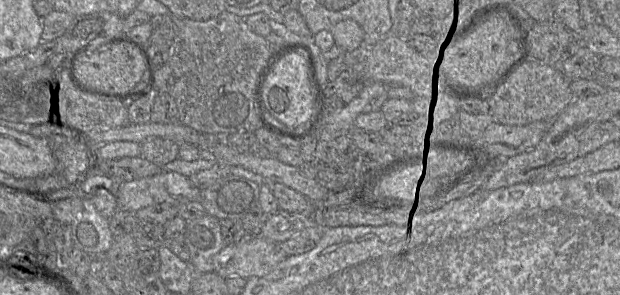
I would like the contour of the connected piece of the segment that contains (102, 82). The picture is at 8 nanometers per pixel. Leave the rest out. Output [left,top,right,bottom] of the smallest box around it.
[74,43,146,93]

